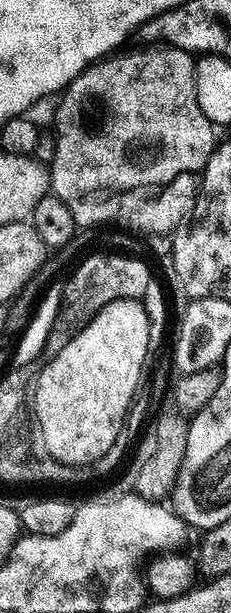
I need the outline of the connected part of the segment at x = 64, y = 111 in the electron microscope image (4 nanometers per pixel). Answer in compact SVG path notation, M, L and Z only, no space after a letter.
M164 43L156 47L137 48L141 49L135 50L134 53L121 51L90 65L60 94L61 102L57 105L57 129L55 128L57 146L51 162L51 193L52 196L63 199L63 203L67 203L78 227L105 225L108 221L118 221L119 224L130 225L141 233L169 235L192 214L193 204L197 202L195 178L204 170L215 148L215 126L207 119L207 115L203 115L203 107L199 107L199 99L195 95L194 54Z

